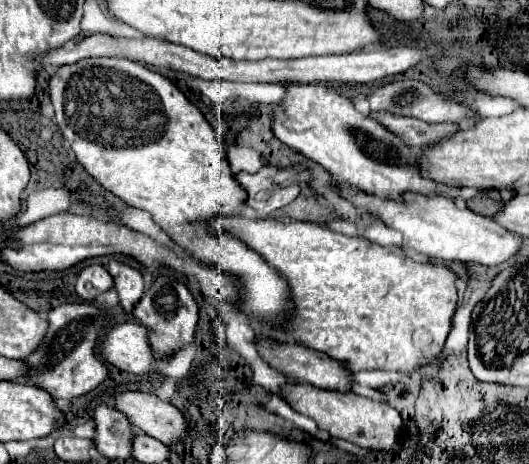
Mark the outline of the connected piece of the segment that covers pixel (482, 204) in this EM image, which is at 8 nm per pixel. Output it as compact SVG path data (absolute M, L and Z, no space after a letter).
M488 190L488 196L484 196L484 198L476 196L476 198L468 200L466 206L470 210L482 214L482 216L492 216L492 214L496 214L504 206L504 200L500 198L500 192L498 190Z

